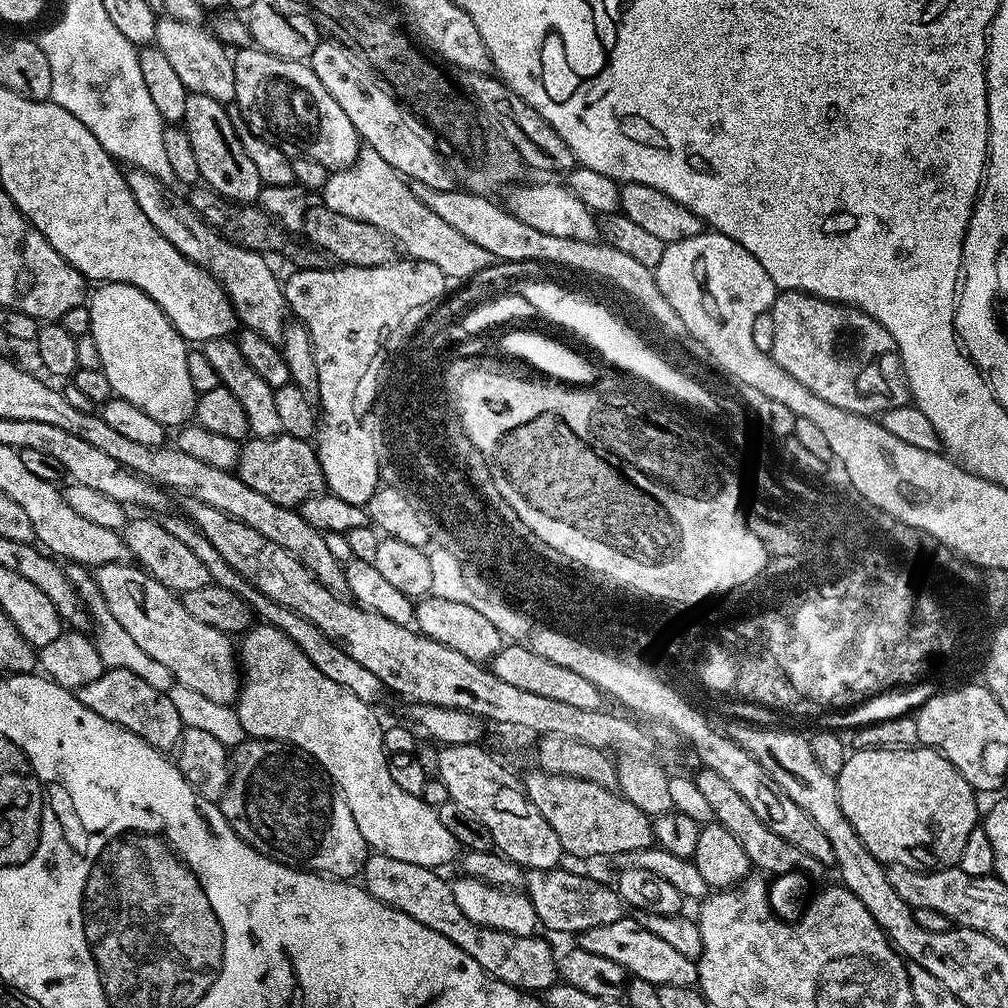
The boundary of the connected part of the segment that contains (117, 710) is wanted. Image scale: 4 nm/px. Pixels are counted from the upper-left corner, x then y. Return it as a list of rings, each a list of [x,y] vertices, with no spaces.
[[[105,668],[103,674],[94,678],[94,682],[86,682],[86,686],[75,689],[74,695],[82,702],[82,706],[86,706],[86,710],[94,710],[98,718],[106,718],[106,722],[114,722],[120,728],[130,730],[165,754],[175,749],[185,730],[168,693],[154,690],[154,686],[142,682],[138,674],[130,674],[130,670]]]

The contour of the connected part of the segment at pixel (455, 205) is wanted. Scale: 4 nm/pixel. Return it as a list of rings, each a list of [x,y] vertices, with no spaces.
[[[412,184],[413,194],[423,204],[430,206],[430,210],[434,210],[434,214],[438,214],[442,222],[454,226],[454,230],[458,230],[462,238],[470,238],[470,242],[478,242],[482,250],[490,250],[490,254],[497,261],[533,259],[552,264],[556,260],[563,260],[565,264],[598,271],[600,275],[616,280],[620,287],[632,292],[633,296],[639,297],[640,301],[647,304],[648,308],[664,321],[664,324],[673,329],[681,329],[682,318],[678,318],[674,306],[670,306],[670,302],[666,300],[666,294],[662,294],[656,281],[655,271],[642,266],[642,262],[622,254],[622,250],[614,250],[609,244],[596,240],[575,240],[558,238],[558,234],[542,234],[542,230],[534,230],[534,226],[526,226],[526,222],[509,215],[505,207],[500,205],[499,208],[494,202],[495,199],[476,196],[472,192],[463,190],[448,191],[452,190],[430,184]]]

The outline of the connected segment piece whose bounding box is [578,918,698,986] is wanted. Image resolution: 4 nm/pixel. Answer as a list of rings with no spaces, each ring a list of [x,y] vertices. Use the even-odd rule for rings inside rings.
[[[625,918],[610,922],[610,926],[594,926],[592,930],[579,933],[578,947],[590,954],[599,954],[602,958],[611,958],[618,962],[625,973],[637,980],[645,980],[654,985],[693,986],[698,980],[697,961],[685,958],[674,946],[669,946],[663,938],[658,938],[646,930],[635,918]]]

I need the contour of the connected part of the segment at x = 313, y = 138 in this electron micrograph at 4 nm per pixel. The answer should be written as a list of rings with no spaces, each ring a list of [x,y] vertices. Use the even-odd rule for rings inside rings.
[[[249,46],[239,49],[232,56],[232,65],[234,66],[234,86],[236,87],[236,99],[234,102],[242,110],[242,114],[254,135],[266,142],[270,142],[274,146],[278,146],[278,150],[282,150],[282,154],[302,159],[314,159],[315,162],[320,162],[322,166],[329,170],[343,170],[355,162],[356,156],[360,153],[362,147],[360,135],[354,130],[350,118],[346,118],[346,113],[342,111],[342,106],[338,106],[338,102],[334,102],[334,98],[330,98],[330,93],[326,90],[326,86],[322,86],[322,82],[318,82],[318,74],[314,74],[314,70],[307,63],[299,60],[283,60],[277,56],[266,54],[260,48]]]

